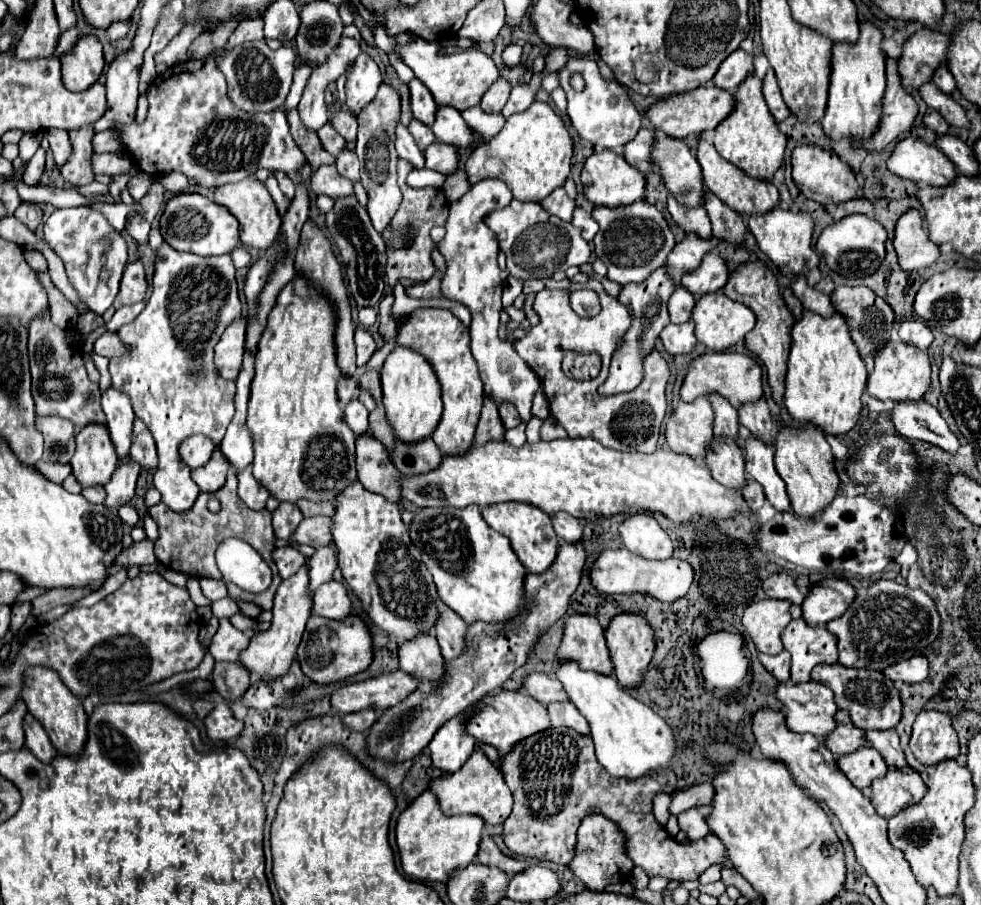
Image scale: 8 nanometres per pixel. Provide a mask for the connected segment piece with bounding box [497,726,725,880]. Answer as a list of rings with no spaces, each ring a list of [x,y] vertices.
[[[549,726],[541,734],[531,734],[517,742],[507,754],[497,760],[499,770],[513,792],[513,812],[503,824],[503,840],[511,852],[545,862],[567,864],[573,858],[577,843],[577,828],[589,814],[603,814],[617,822],[617,828],[625,834],[627,852],[635,866],[647,872],[647,876],[665,876],[667,880],[697,880],[711,864],[725,864],[725,848],[715,834],[691,842],[689,848],[679,844],[667,834],[651,810],[653,796],[657,792],[675,790],[675,774],[669,768],[653,770],[637,780],[615,778],[597,762],[593,754],[591,738],[569,728]]]

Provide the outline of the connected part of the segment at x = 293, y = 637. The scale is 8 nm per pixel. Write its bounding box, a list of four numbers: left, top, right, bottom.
[239,562,313,678]

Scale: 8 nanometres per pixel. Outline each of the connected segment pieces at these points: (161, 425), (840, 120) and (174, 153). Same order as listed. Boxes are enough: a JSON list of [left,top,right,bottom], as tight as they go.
[[109,242,241,512],[821,22,885,142],[117,56,305,188]]

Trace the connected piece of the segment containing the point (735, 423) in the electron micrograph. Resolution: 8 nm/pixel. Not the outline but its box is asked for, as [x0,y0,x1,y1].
[711,398,739,442]

